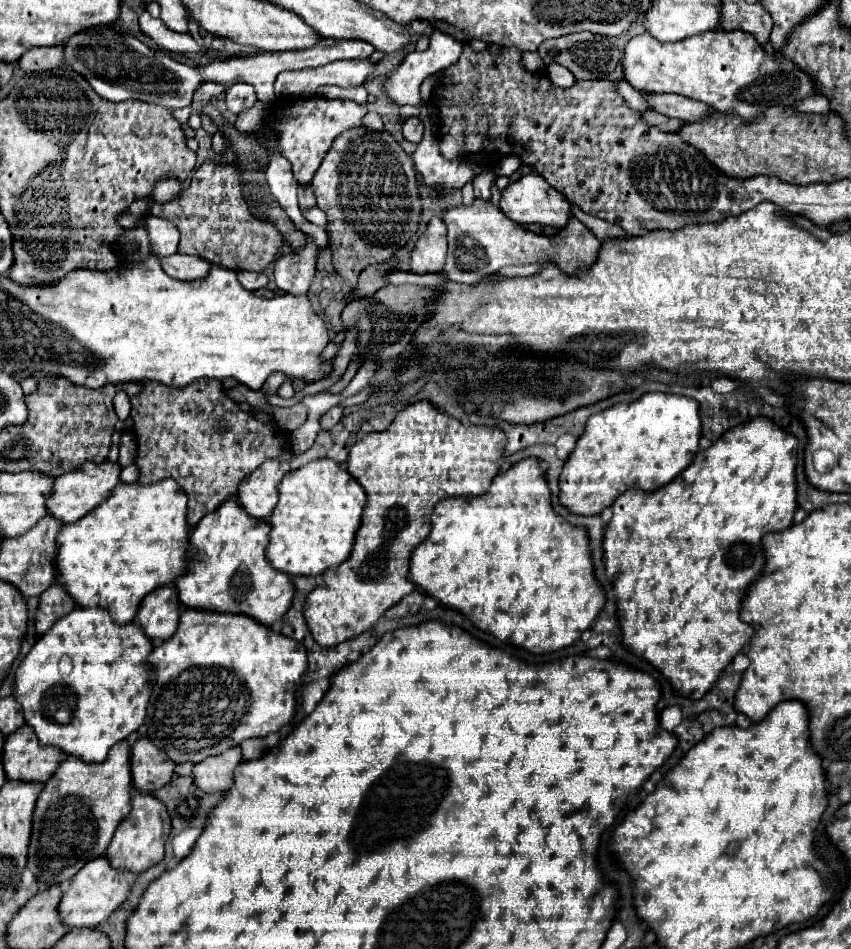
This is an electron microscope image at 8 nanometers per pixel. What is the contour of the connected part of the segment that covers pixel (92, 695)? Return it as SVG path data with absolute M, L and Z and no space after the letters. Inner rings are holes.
M75 608L75 612L57 620L51 632L45 632L31 652L21 660L15 674L15 700L21 704L25 724L33 728L43 746L55 746L63 754L77 756L87 764L103 762L113 744L133 734L145 718L151 686L145 658L151 652L151 640L139 624L129 622L119 626L111 620L105 608Z

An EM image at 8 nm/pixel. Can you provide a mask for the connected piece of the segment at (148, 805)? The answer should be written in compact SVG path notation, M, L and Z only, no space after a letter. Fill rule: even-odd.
M133 792L131 818L127 816L119 824L119 828L117 828L105 856L107 856L107 860L111 860L113 868L127 868L129 872L141 874L147 868L151 868L151 866L155 866L155 864L159 864L163 860L165 840L167 840L169 832L171 832L171 818L167 814L167 808L151 794Z

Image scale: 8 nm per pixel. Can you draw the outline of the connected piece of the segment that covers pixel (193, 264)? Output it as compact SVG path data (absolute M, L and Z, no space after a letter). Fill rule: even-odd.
M179 253L162 258L161 266L169 276L177 280L189 280L189 282L201 280L211 270L211 264L207 264L207 260L199 260L199 256Z

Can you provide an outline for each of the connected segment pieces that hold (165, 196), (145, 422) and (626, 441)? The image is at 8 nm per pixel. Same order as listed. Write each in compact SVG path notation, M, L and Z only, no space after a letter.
M159 180L155 184L153 198L155 198L155 202L169 202L179 194L179 190L181 190L181 182L179 180Z
M203 378L195 380L185 388L167 388L165 384L145 380L141 382L143 390L131 398L131 418L133 432L137 442L137 454L133 464L139 470L139 484L161 482L165 478L173 478L189 498L187 506L187 524L195 528L203 516L219 508L231 496L235 496L239 482L249 476L257 466L261 466L269 458L279 458L289 462L293 458L289 434L275 424L263 424L253 414L241 410L237 402L233 402L221 388L219 380Z
M651 392L643 394L635 402L615 404L599 414L593 414L587 420L585 432L579 436L575 450L569 454L563 472L559 476L559 504L565 506L571 514L579 516L595 516L601 514L607 506L615 502L629 488L639 488L643 492L655 492L663 484L669 484L687 468L693 456L699 450L701 438L701 420L699 420L699 404L693 398Z

